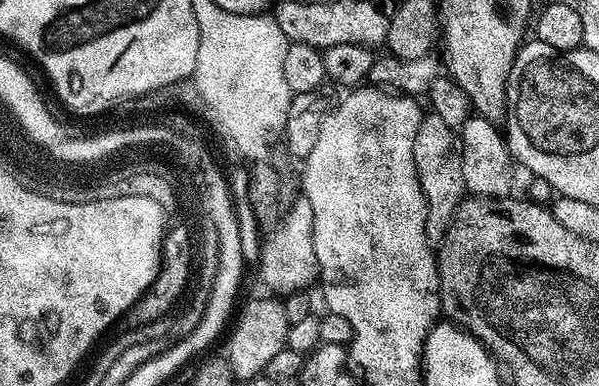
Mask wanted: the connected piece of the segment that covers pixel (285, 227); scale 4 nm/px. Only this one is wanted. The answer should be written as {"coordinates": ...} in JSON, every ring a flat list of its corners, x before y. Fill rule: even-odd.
{"coordinates":[[303,197,286,210,280,228,272,236,263,240,260,249,258,269,260,279,269,287,276,297,287,297,297,293,307,292,308,286,317,282,320,274,318,253,314,253,314,205]]}

